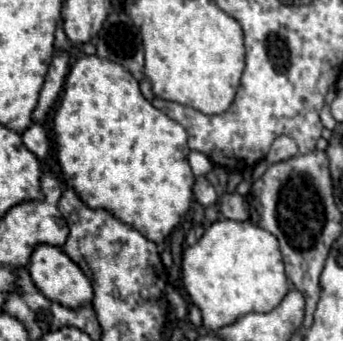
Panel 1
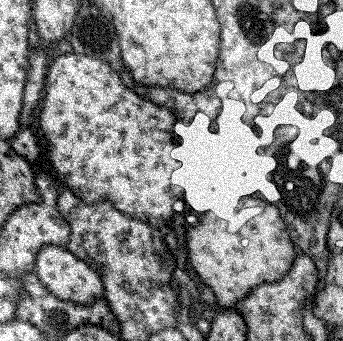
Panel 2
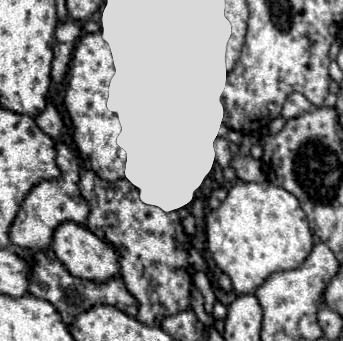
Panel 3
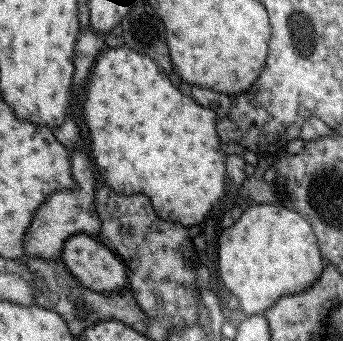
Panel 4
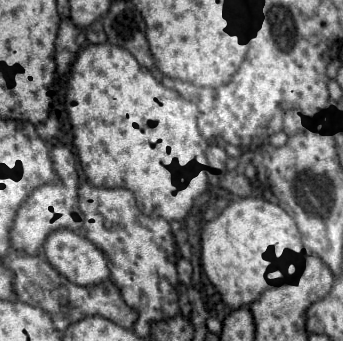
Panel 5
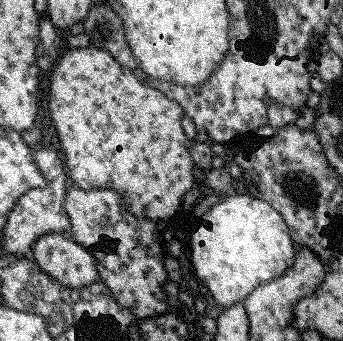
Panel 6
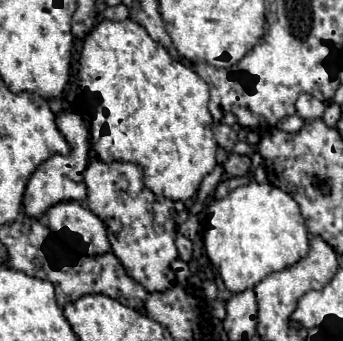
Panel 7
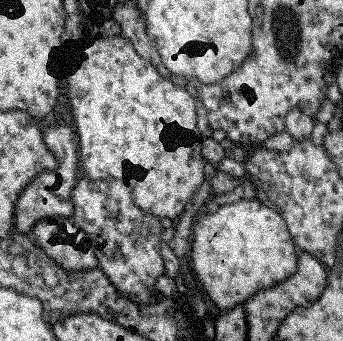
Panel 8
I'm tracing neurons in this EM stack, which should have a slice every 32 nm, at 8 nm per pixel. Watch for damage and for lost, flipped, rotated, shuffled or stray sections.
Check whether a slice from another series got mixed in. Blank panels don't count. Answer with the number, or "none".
none

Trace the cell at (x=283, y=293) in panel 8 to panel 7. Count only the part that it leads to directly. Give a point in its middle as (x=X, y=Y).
(x=278, y=295)

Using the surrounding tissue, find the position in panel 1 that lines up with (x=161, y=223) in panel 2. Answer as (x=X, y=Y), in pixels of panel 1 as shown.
(x=159, y=238)

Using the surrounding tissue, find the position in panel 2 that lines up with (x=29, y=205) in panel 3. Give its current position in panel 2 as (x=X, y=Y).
(x=9, y=228)

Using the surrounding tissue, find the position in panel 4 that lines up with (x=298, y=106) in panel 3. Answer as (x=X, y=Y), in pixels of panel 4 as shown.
(x=315, y=130)

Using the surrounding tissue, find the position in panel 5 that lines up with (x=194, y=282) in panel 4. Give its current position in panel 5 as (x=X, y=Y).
(x=178, y=276)

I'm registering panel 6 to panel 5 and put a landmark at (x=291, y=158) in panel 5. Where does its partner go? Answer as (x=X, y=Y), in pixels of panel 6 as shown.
(x=277, y=153)

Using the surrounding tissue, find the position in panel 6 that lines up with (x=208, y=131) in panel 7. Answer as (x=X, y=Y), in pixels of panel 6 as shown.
(x=183, y=150)

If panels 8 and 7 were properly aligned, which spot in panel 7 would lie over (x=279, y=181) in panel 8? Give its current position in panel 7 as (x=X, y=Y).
(x=291, y=164)

